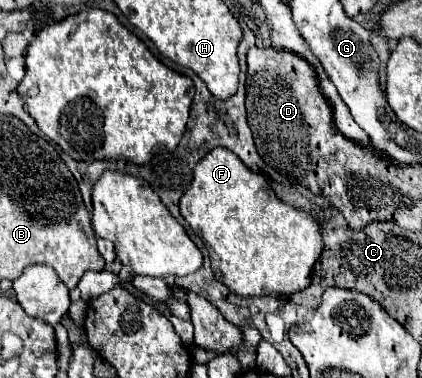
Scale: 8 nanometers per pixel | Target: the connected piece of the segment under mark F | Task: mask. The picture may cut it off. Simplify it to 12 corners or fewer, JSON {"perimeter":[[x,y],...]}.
{"perimeter":[[230,150],[178,206],[238,296],[308,288],[322,236]]}

